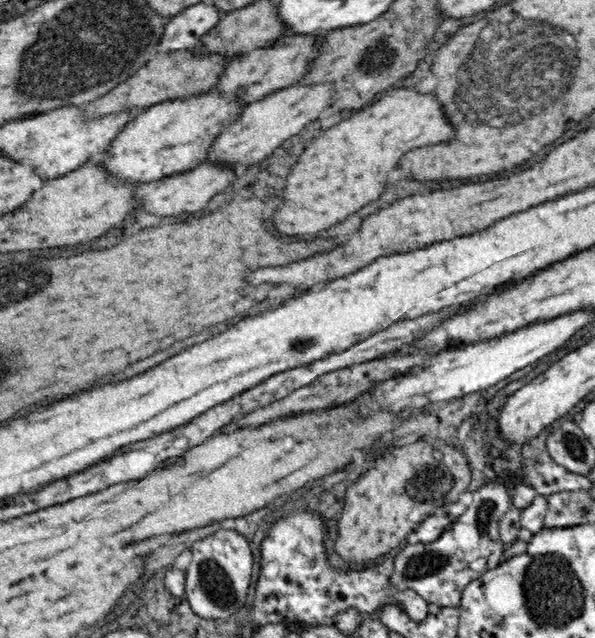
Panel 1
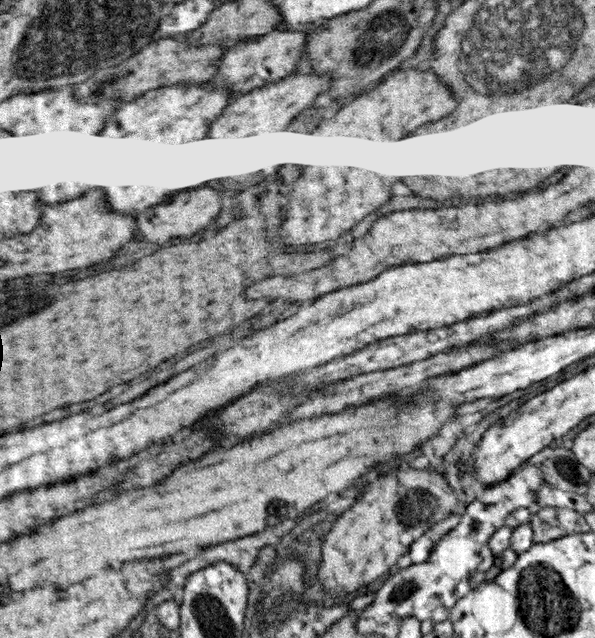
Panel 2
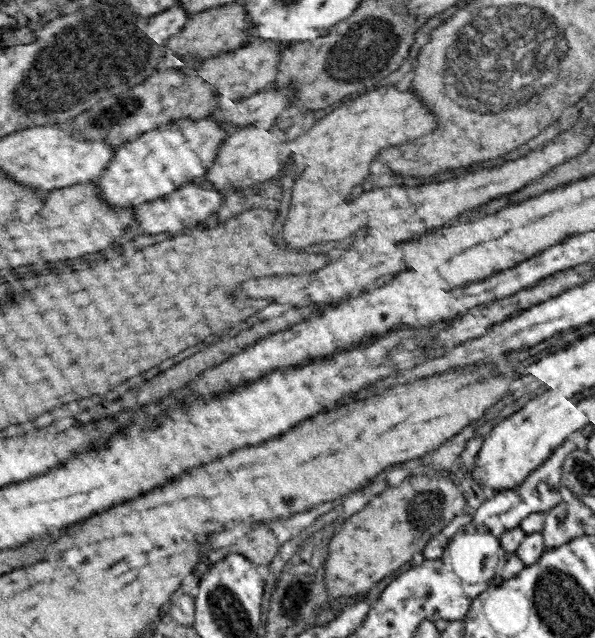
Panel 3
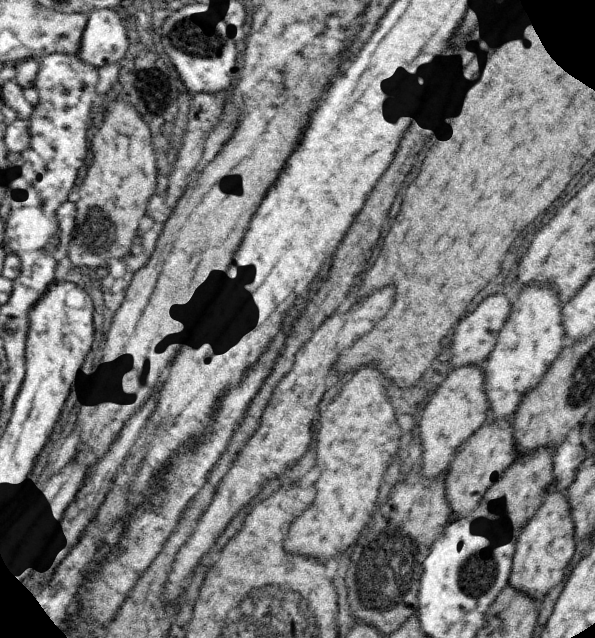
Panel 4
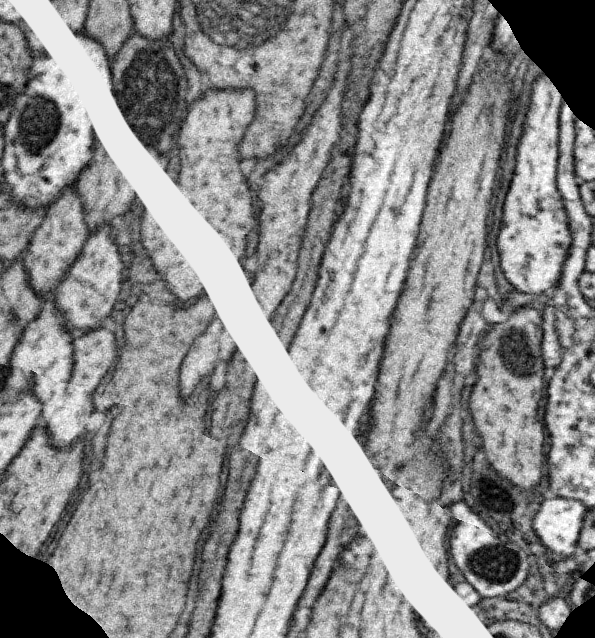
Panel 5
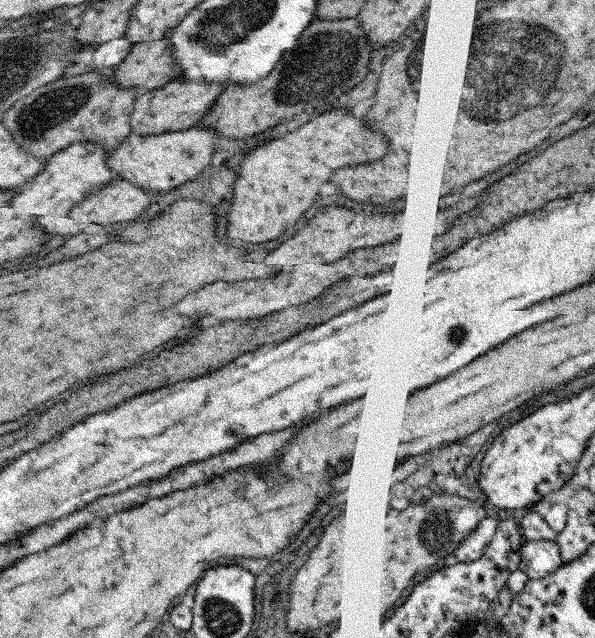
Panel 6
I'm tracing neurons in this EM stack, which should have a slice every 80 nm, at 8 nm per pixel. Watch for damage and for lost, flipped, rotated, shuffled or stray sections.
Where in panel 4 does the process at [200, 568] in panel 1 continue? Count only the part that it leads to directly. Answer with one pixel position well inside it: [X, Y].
[197, 39]

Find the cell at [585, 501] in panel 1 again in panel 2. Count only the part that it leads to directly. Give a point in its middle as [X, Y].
[551, 523]

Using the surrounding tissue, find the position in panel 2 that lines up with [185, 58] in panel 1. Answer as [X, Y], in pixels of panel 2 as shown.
[196, 38]

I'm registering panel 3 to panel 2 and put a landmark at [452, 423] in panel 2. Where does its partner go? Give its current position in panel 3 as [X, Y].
[464, 419]

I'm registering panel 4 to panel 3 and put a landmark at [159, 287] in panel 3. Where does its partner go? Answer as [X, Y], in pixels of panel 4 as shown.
[445, 266]

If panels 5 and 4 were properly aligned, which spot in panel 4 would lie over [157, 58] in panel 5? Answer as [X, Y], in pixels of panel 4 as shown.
[372, 595]

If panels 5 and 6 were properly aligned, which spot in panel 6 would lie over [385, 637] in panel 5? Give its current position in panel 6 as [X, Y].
[135, 590]

